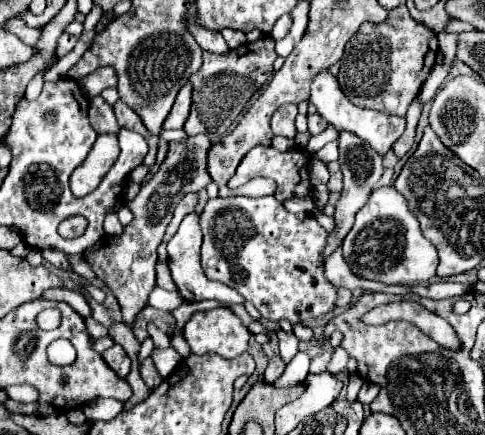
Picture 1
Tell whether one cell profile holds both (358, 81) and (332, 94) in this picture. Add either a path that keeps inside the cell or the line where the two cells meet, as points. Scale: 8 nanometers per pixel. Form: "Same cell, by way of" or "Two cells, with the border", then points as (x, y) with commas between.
Two cells, with the border (336, 76), (345, 96), (355, 106), (376, 110), (383, 114), (405, 117)

